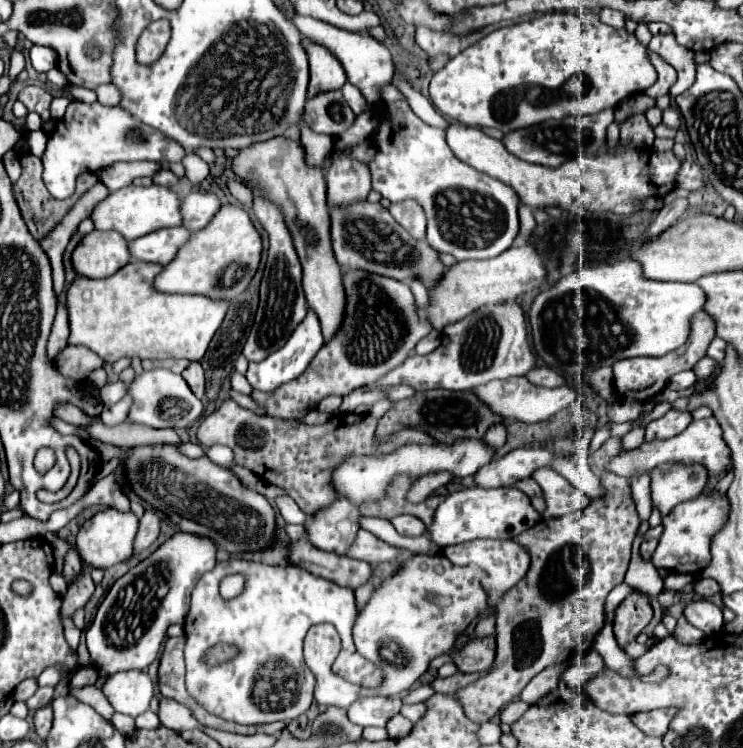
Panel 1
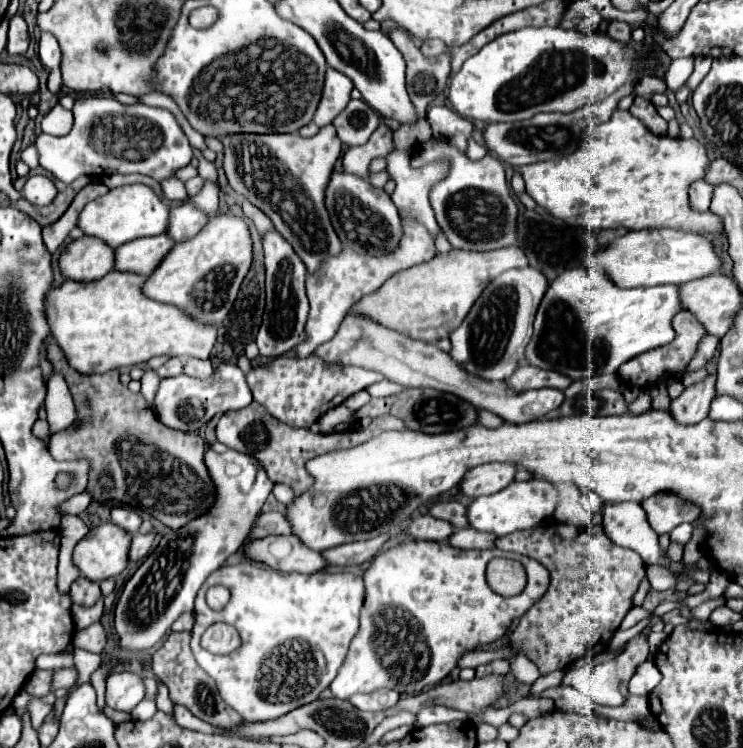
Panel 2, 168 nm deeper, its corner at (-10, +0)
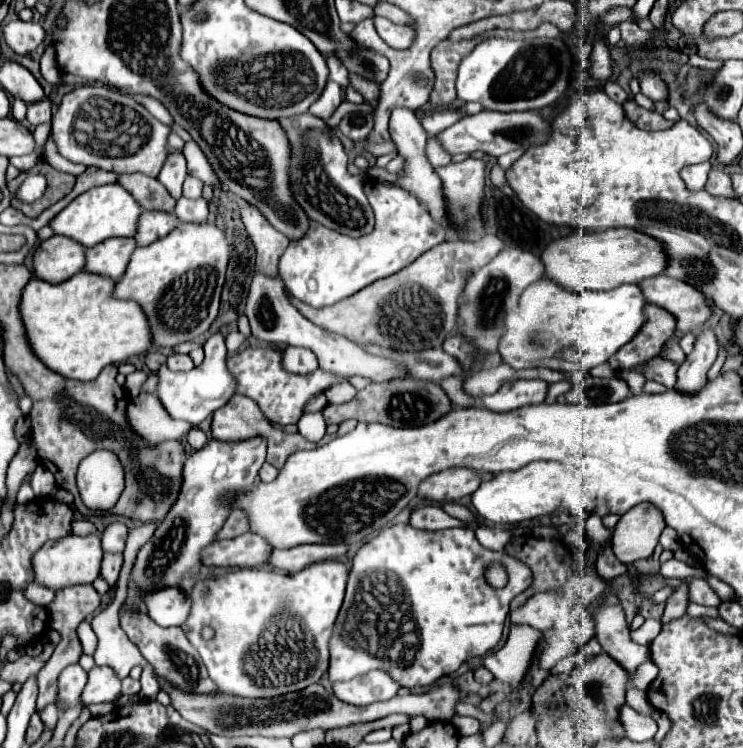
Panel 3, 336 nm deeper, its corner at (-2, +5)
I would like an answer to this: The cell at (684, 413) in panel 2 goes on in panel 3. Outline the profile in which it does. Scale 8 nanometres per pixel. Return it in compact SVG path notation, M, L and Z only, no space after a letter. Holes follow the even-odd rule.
M702 329L696 333L694 351L686 357L686 361L678 369L678 381L674 385L676 391L684 395L696 395L706 387L706 373L718 357L718 339L712 329Z

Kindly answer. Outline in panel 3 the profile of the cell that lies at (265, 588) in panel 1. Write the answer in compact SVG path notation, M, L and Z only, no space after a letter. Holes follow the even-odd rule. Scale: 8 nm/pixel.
M322 561L304 567L298 573L282 573L270 567L252 567L252 569L230 569L222 575L196 581L190 591L192 609L182 625L188 641L198 649L210 679L216 683L220 693L236 697L278 697L292 691L302 691L312 683L318 683L320 677L328 671L330 659L330 637L334 633L334 623L344 601L348 581L348 569L340 561ZM204 625L214 627L216 637L204 641L200 629Z

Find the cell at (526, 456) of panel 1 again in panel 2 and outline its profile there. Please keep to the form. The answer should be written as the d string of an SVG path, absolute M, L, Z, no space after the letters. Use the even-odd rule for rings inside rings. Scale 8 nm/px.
M498 462L480 464L480 466L474 466L468 474L464 474L462 484L458 484L458 488L464 496L470 496L470 498L494 494L506 488L514 480L516 470L518 468L512 464L498 464Z

